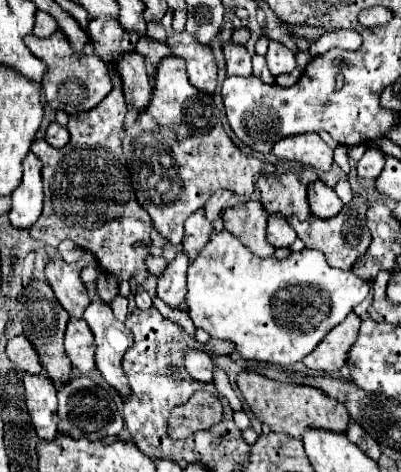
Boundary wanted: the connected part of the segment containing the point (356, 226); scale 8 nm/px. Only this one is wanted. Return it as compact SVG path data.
M354 193L354 205L344 205L336 217L330 217L330 219L308 217L306 221L300 221L298 217L288 217L286 221L296 229L298 237L306 243L308 249L322 249L330 265L348 271L354 265L354 261L366 253L372 241L370 229L366 225L366 209L368 209L366 199Z

